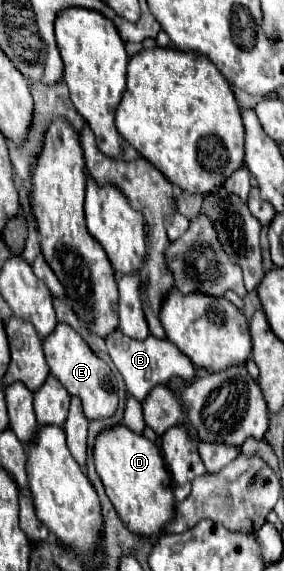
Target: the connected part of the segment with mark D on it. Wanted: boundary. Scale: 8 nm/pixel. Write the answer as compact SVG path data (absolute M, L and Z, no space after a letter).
M117 424L97 434L93 446L93 460L105 492L127 528L141 536L161 534L161 524L167 524L169 516L173 516L175 498L173 482L159 448L145 436L131 432L123 424Z

